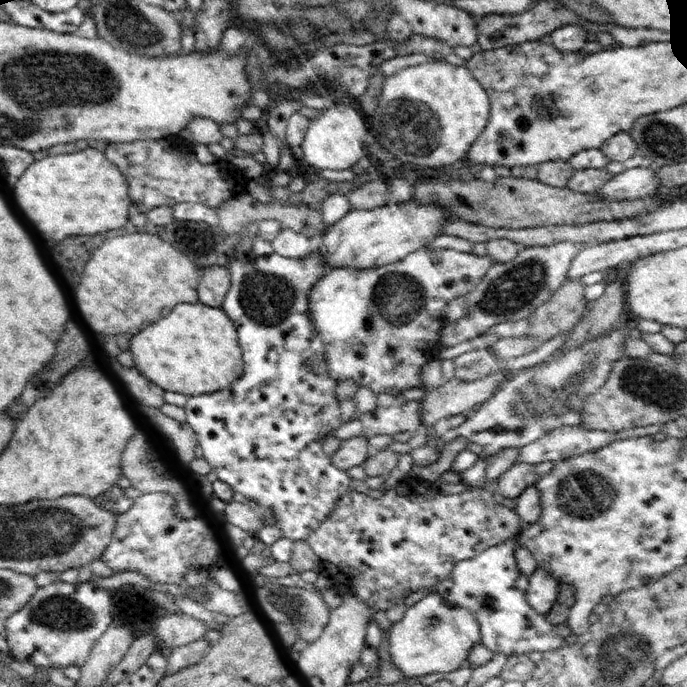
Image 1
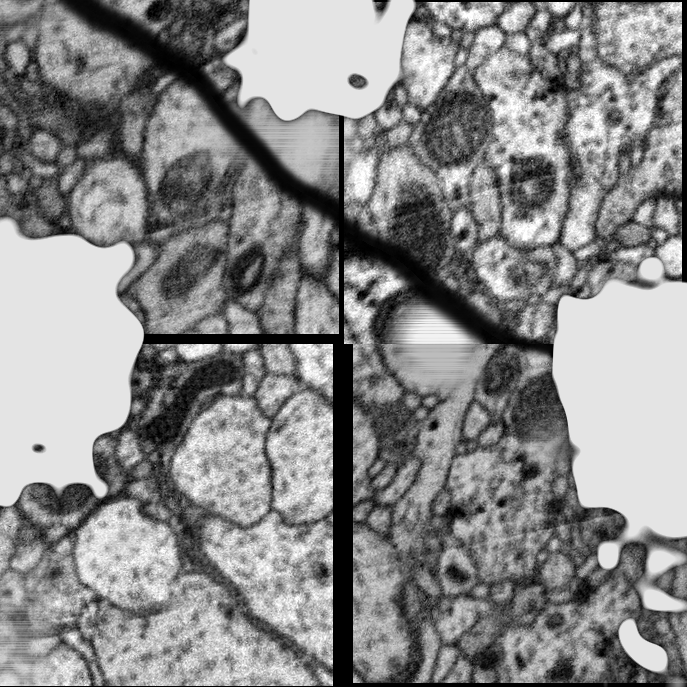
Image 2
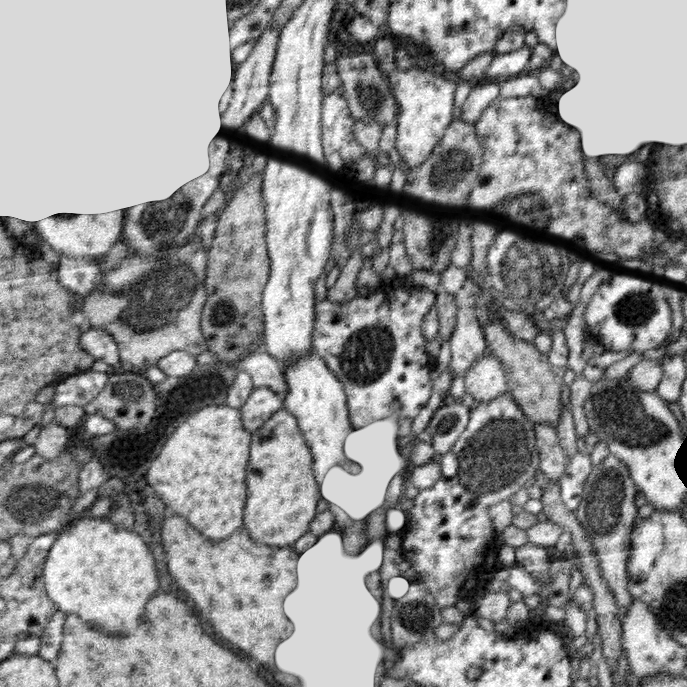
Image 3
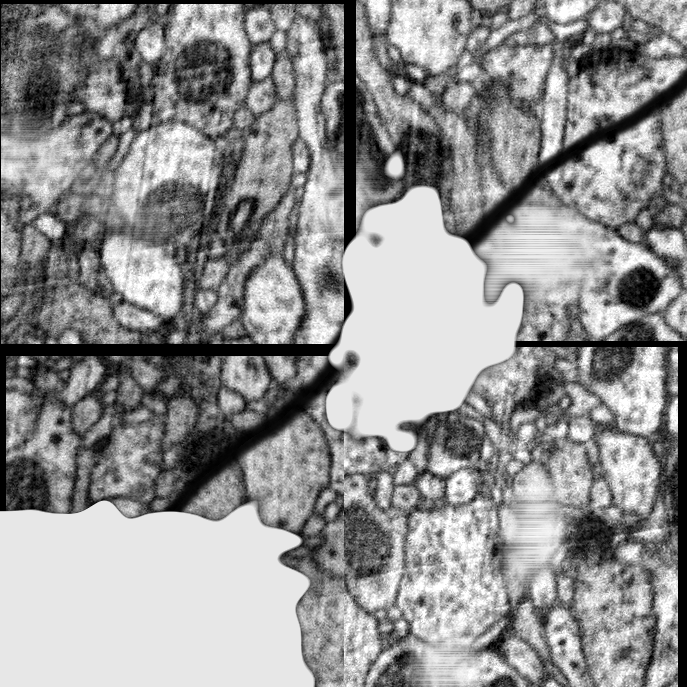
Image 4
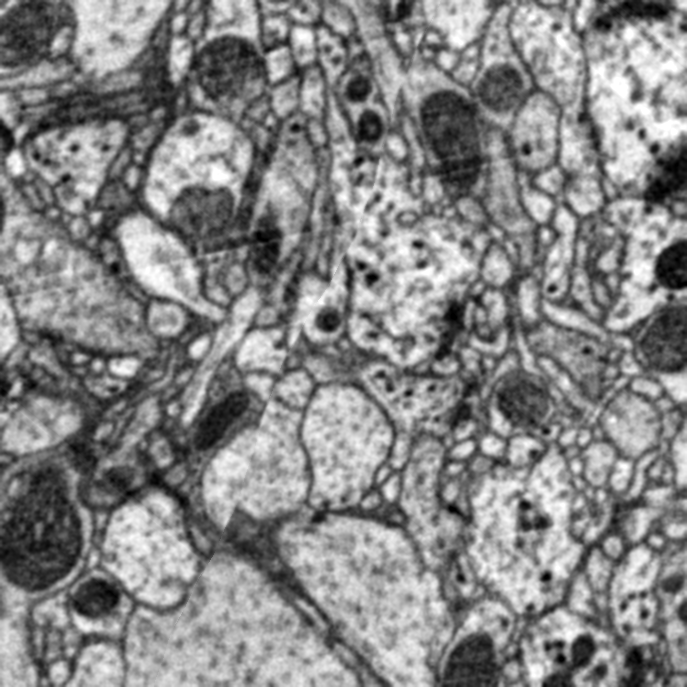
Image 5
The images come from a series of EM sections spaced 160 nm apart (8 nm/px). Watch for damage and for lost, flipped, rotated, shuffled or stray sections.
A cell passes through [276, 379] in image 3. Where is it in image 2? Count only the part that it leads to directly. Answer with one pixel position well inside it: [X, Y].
[244, 327]

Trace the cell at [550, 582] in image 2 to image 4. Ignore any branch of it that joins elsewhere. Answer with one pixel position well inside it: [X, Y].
[521, 657]

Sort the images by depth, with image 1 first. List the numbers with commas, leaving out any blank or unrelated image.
1, 4, 5, 2, 3

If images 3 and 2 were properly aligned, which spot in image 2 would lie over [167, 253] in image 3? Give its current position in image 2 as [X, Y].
[190, 224]

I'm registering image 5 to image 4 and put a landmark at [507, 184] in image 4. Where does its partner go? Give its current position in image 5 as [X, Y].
[525, 137]

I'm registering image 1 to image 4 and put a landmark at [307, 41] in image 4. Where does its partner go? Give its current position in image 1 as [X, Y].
[614, 195]

